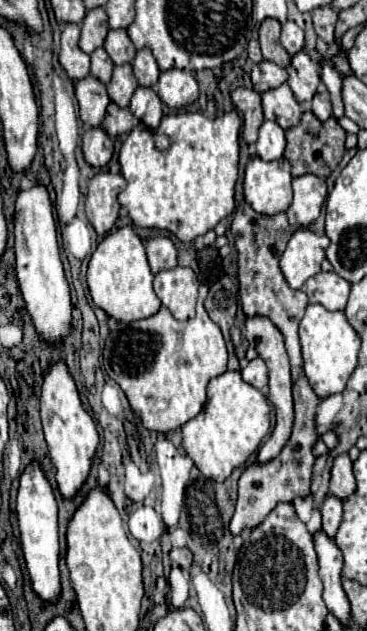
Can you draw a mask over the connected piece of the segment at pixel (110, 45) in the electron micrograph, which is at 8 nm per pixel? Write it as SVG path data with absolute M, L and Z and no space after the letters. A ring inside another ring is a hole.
M111 29L107 33L107 39L105 39L103 47L105 47L105 51L109 53L109 57L115 65L123 65L123 63L133 61L135 53L137 53L137 49L131 43L125 29Z

